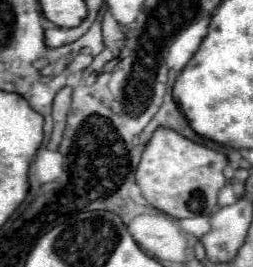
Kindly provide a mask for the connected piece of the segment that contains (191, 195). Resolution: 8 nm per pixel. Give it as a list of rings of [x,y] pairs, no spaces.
[[[156,128],[142,152],[136,170],[136,184],[140,186],[142,196],[150,206],[172,218],[212,214],[216,210],[218,192],[226,184],[226,166],[228,158],[222,152],[198,144],[190,138],[184,138],[176,130]]]

